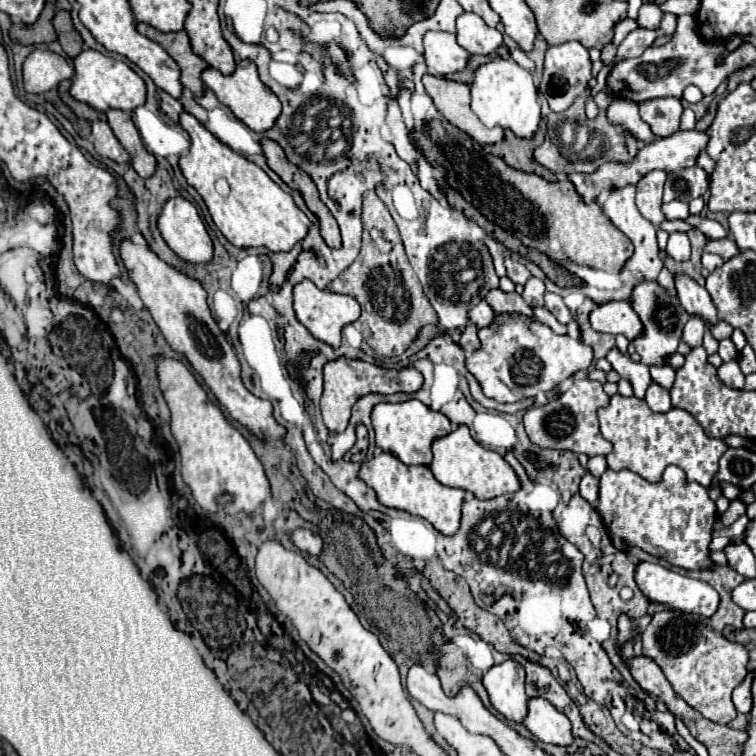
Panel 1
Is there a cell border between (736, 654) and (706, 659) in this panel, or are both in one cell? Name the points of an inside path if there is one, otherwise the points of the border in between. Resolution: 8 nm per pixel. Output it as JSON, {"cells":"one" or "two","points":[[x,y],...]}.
{"cells":"one","points":[[722,657]]}

